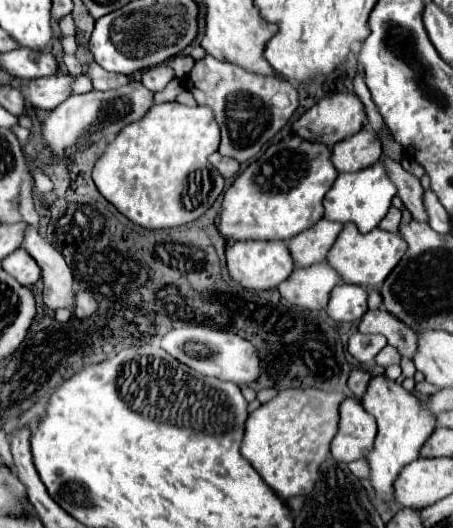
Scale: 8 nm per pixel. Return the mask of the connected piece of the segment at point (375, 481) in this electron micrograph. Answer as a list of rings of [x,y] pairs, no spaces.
[[[383,375],[371,379],[369,389],[363,395],[361,403],[365,411],[377,419],[377,427],[379,427],[375,443],[365,457],[371,469],[369,483],[375,491],[377,501],[381,501],[383,505],[389,505],[393,501],[395,479],[399,477],[405,465],[409,465],[413,459],[419,459],[419,451],[423,443],[427,443],[427,439],[433,435],[437,421],[429,415],[427,409],[423,409],[421,401],[413,393],[407,393],[397,381],[391,381]]]

